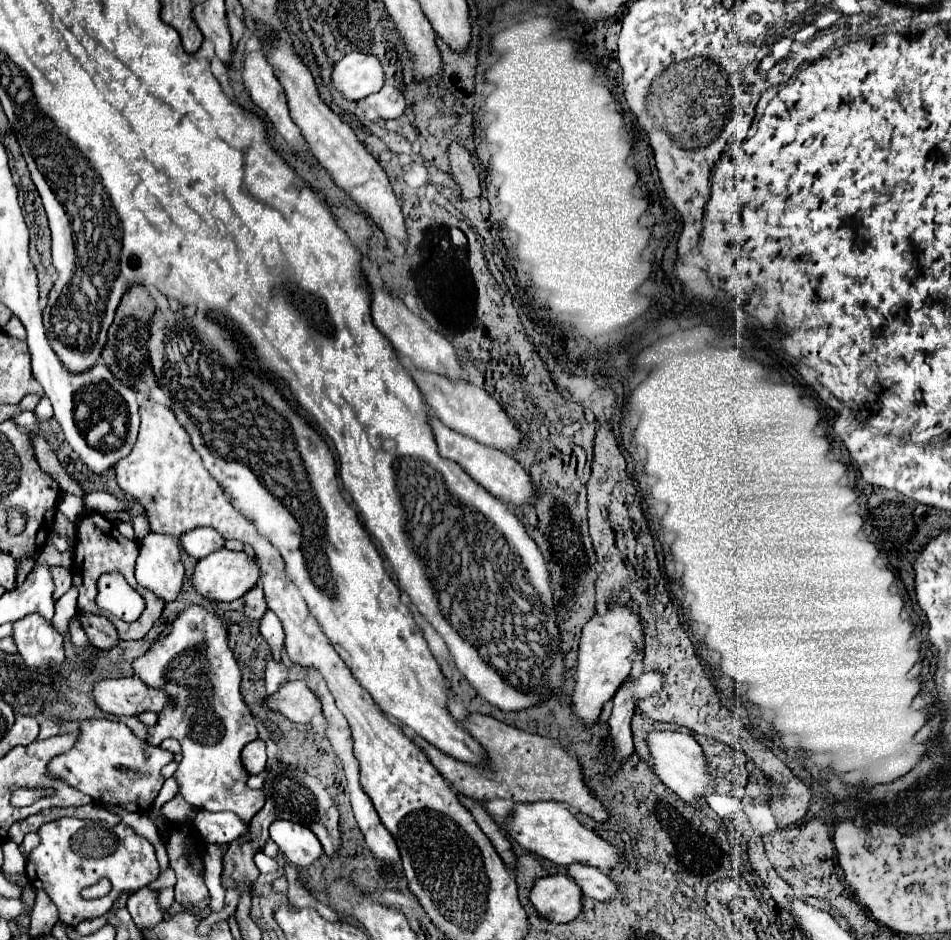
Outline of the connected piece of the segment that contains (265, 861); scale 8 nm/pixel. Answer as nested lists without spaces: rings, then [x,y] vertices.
[[[257,852],[253,860],[255,860],[255,866],[259,868],[259,872],[275,872],[277,870],[277,862],[273,858],[265,856],[263,852]]]

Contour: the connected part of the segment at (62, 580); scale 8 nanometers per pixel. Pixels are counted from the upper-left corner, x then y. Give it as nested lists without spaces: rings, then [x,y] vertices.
[[[53,566],[53,568],[51,568],[51,574],[53,574],[53,584],[55,584],[53,600],[59,600],[59,598],[71,588],[73,574],[71,574],[69,568],[63,568],[63,566]]]

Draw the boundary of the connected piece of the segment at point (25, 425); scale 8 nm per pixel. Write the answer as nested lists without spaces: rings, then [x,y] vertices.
[[[19,412],[19,414],[15,414],[15,418],[13,418],[13,422],[17,424],[17,426],[21,426],[23,430],[27,430],[27,432],[35,432],[35,430],[39,430],[39,426],[37,426],[37,416],[33,414],[33,412]]]

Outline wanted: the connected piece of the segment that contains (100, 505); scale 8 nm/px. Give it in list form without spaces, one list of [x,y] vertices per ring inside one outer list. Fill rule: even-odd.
[[[87,494],[85,496],[87,500],[87,508],[93,512],[101,512],[101,514],[107,514],[107,512],[121,512],[121,510],[127,510],[127,504],[121,502],[119,498],[111,496],[111,494]]]

